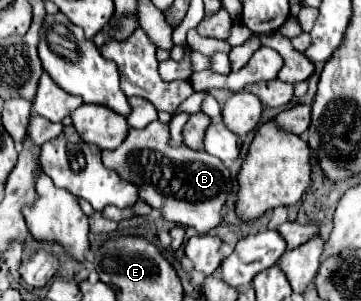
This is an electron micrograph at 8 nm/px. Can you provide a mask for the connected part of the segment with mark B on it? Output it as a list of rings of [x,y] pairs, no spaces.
[[[156,120],[140,130],[130,128],[120,148],[102,152],[102,162],[120,178],[138,186],[140,200],[160,210],[164,220],[192,226],[200,234],[220,224],[222,206],[230,188],[230,172],[218,158],[204,150],[192,150],[186,144],[170,146],[170,124]]]

